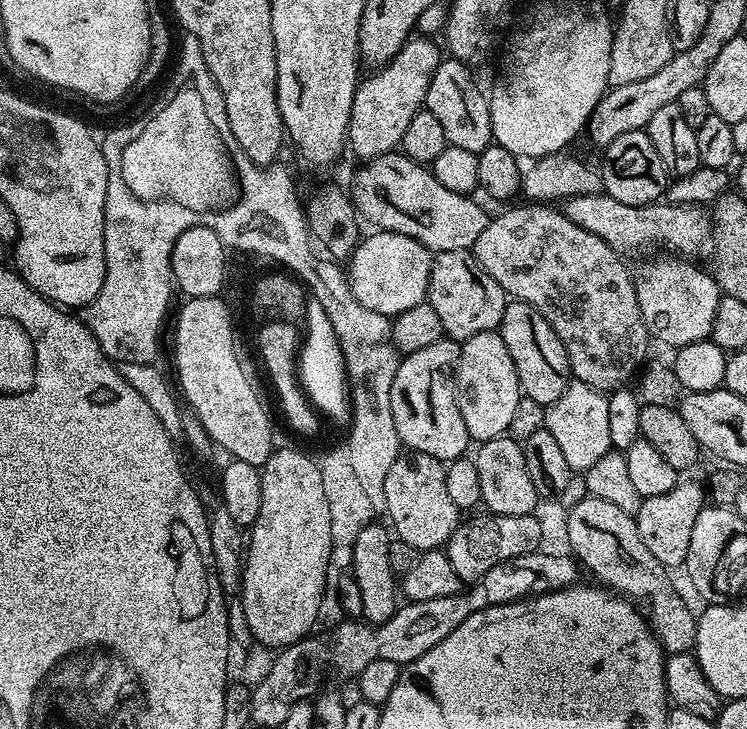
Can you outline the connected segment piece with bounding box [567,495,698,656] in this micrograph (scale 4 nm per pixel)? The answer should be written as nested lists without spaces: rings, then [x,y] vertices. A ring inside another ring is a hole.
[[[586,495],[576,505],[567,509],[571,555],[586,569],[589,568],[597,581],[603,582],[611,591],[633,601],[639,601],[639,596],[645,592],[648,595],[648,612],[646,608],[646,619],[652,625],[652,633],[656,635],[656,640],[668,656],[690,652],[696,646],[696,622],[697,613],[688,609],[686,601],[680,597],[678,589],[672,585],[669,569],[650,554],[646,542],[642,542],[642,534],[638,534],[638,526],[633,513],[626,510],[618,510],[606,498]]]

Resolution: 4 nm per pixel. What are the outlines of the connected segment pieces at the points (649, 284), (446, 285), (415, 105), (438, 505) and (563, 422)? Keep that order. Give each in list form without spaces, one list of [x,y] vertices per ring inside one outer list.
[[[648,258],[643,261],[644,265],[640,268],[640,273],[637,271],[635,273],[634,279],[636,281],[636,293],[638,294],[638,310],[642,310],[642,322],[646,322],[646,330],[648,331],[649,337],[653,341],[661,340],[664,344],[669,344],[672,350],[681,348],[682,346],[686,346],[690,342],[698,342],[699,340],[709,339],[712,335],[712,327],[714,326],[714,322],[716,321],[716,315],[718,314],[718,306],[720,305],[720,297],[722,295],[721,290],[719,288],[718,282],[715,281],[712,276],[711,271],[699,268],[699,263],[693,262],[688,258],[664,258],[668,260],[652,260],[656,258]]]
[[[469,250],[441,252],[432,261],[432,273],[428,283],[427,303],[438,310],[438,318],[444,327],[444,336],[449,340],[463,342],[474,334],[495,332],[502,322],[506,294]]]
[[[409,38],[389,64],[379,65],[373,76],[365,75],[357,83],[354,102],[350,106],[346,144],[360,162],[400,148],[402,134],[406,134],[406,126],[410,126],[410,118],[425,107],[430,78],[434,78],[434,70],[438,70],[440,65],[442,53],[436,49],[436,42],[432,38]]]
[[[413,451],[399,455],[386,472],[386,516],[393,524],[393,531],[396,530],[395,535],[417,550],[443,549],[456,525],[461,523],[461,509],[456,508],[450,502],[450,494],[446,494],[446,472],[443,461]]]
[[[579,382],[569,383],[568,389],[558,398],[558,402],[547,405],[544,414],[544,427],[554,434],[566,462],[570,462],[573,473],[583,474],[588,471],[598,458],[613,451],[610,442],[608,418],[608,396]]]

